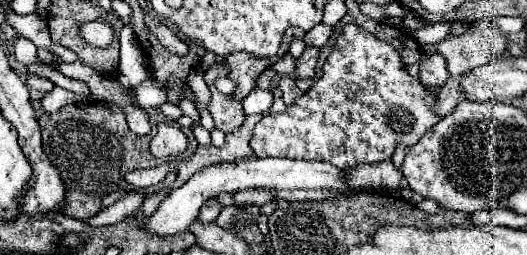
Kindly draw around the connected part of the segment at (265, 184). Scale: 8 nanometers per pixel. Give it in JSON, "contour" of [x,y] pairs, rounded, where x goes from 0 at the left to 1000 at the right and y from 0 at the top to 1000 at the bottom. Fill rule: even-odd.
{"contour":[[[471,620],[471,627],[448,627],[448,635],[425,635],[410,651],[395,651],[368,682],[349,729],[334,737],[315,769],[315,784],[304,800],[300,831],[292,831],[281,863],[273,863],[273,886],[304,925],[349,910],[364,886],[364,871],[376,847],[380,808],[421,753],[452,753],[459,737],[501,737],[501,745],[558,745],[558,737],[622,737],[638,753],[660,753],[657,722],[649,714],[649,667],[622,635],[600,635],[600,627],[550,627],[550,620]]]}

